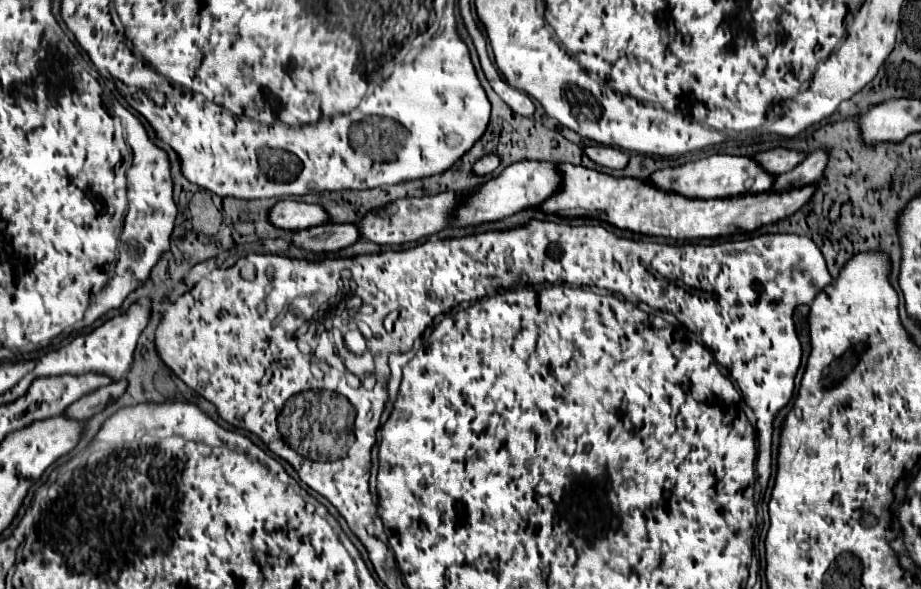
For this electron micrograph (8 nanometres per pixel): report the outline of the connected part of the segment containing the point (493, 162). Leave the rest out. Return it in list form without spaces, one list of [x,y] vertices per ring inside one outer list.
[[[490,154],[490,156],[482,156],[478,162],[474,162],[472,174],[476,174],[476,176],[488,176],[488,174],[492,174],[496,168],[498,168],[498,156]]]

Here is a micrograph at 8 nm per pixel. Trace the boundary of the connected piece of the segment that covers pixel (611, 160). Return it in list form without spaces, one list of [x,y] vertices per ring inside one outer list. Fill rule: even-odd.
[[[586,146],[582,148],[584,154],[600,164],[600,166],[606,166],[610,170],[622,170],[626,164],[628,164],[628,156],[620,150],[614,150],[614,148],[606,148],[606,146]]]

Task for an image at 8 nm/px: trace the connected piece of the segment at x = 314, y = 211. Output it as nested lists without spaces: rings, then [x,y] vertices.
[[[280,200],[270,208],[268,220],[276,228],[284,228],[292,232],[300,228],[320,226],[320,224],[326,224],[326,212],[322,212],[320,208],[322,206],[296,202],[296,200]]]

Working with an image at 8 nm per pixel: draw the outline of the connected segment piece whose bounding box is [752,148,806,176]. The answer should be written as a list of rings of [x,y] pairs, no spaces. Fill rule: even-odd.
[[[776,148],[776,150],[768,150],[768,152],[760,152],[754,154],[754,162],[758,162],[768,174],[778,176],[782,172],[790,172],[794,166],[798,166],[798,162],[804,158],[806,154],[798,154],[794,150],[784,150],[784,148]]]

